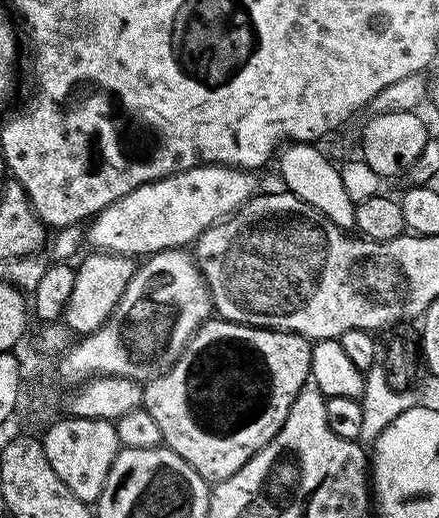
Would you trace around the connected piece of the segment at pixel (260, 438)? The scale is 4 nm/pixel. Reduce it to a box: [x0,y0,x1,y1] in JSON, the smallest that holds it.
[141,318,312,482]

